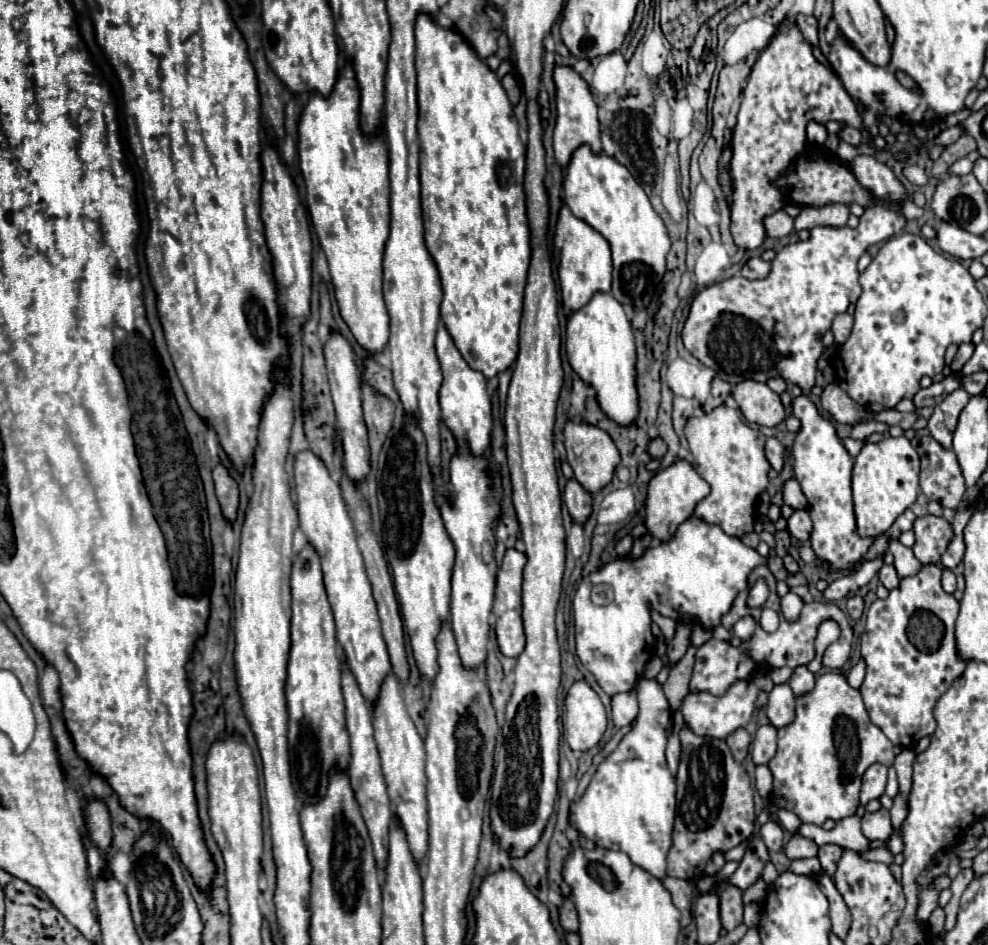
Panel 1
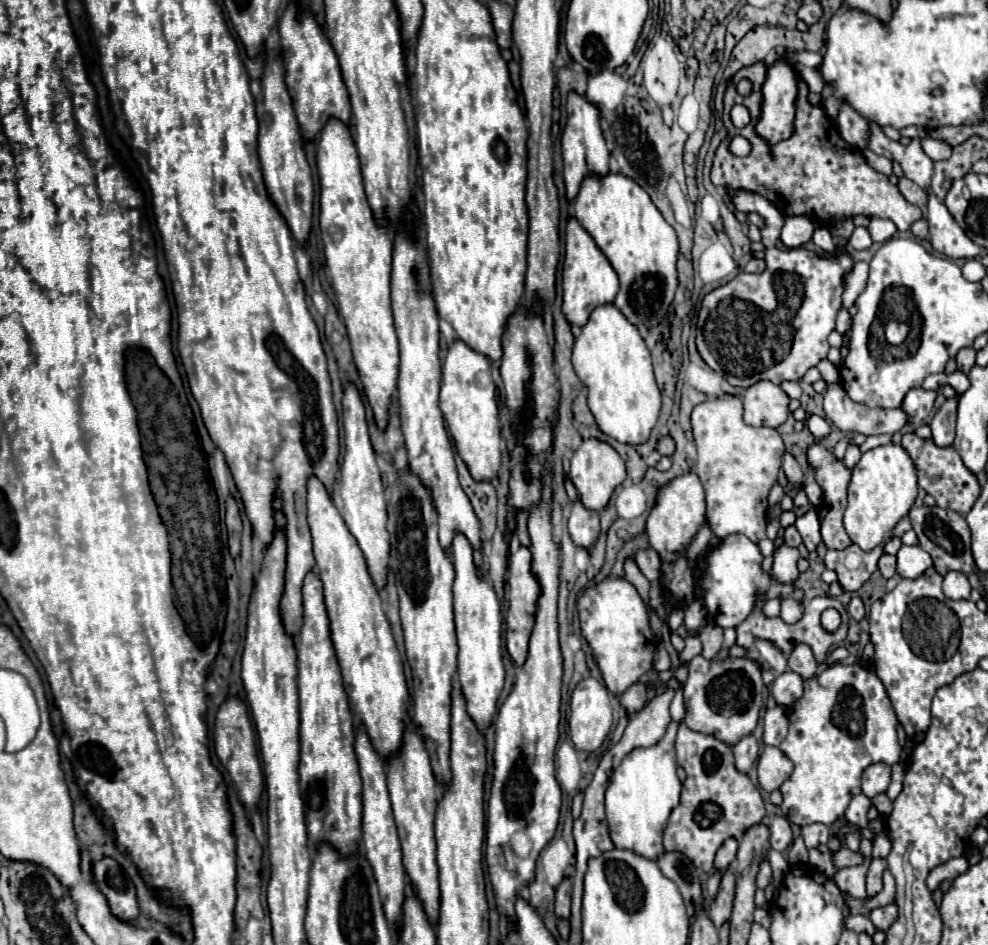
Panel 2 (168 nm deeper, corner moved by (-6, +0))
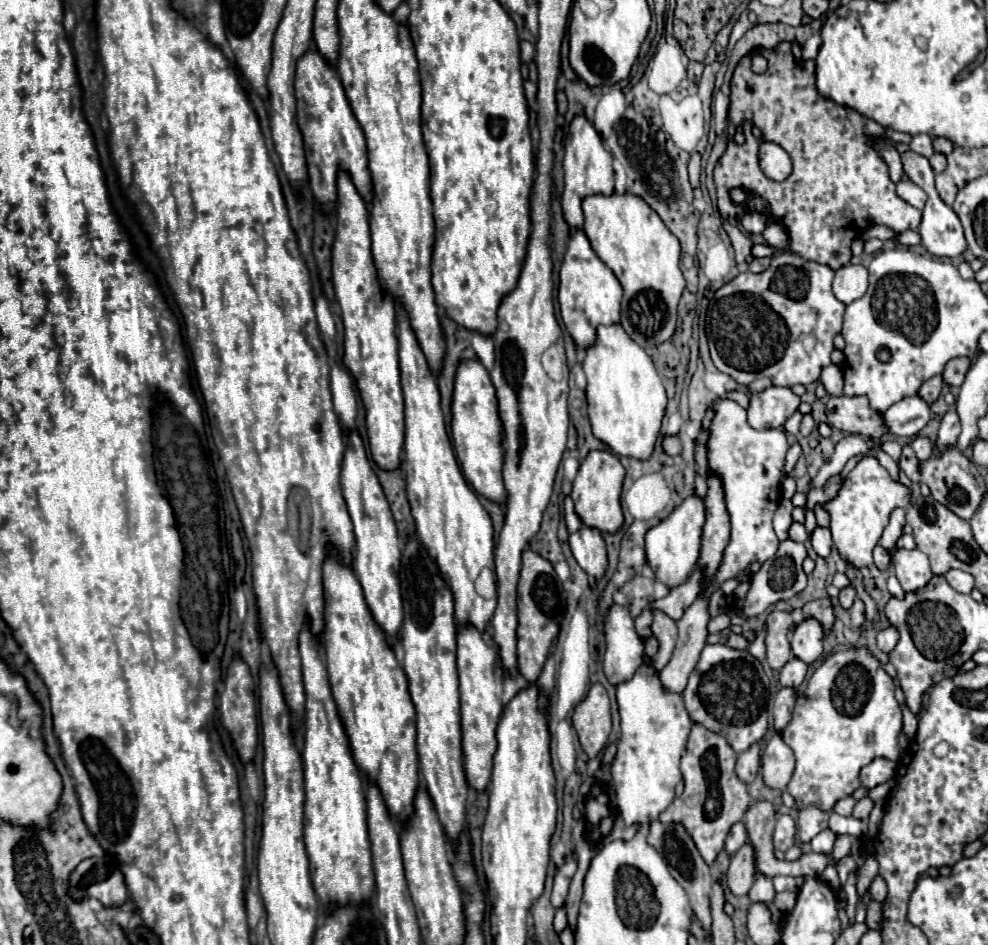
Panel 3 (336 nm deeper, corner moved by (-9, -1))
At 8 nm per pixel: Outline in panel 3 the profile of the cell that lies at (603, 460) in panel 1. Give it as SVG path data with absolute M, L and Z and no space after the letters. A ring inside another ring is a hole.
M592 450L586 456L586 460L580 464L578 476L574 480L574 490L570 494L574 500L574 510L584 526L614 534L624 524L624 516L622 516L622 508L620 508L622 480L624 480L624 468L622 468L618 456L604 452L604 450Z

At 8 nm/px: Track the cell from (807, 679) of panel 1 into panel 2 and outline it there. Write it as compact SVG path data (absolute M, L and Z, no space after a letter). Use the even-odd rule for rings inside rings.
M797 645L793 649L793 653L789 655L789 669L799 673L803 679L811 679L817 671L817 661L813 657L813 653L809 651L809 647L805 645Z

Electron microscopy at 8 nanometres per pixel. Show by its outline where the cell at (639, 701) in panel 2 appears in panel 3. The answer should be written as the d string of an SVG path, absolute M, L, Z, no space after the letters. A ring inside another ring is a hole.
M650 662L642 664L630 680L616 686L616 700L622 730L616 742L618 752L612 760L610 774L616 786L618 808L626 826L644 822L650 824L674 800L674 788L682 780L680 756L686 748L686 740L694 722L688 716L682 696L668 692L662 686L656 668Z

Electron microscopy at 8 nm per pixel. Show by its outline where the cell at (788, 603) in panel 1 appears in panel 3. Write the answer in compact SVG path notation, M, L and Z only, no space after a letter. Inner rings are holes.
M775 610L768 615L766 625L766 660L772 670L780 670L790 658L790 628L792 628L790 612Z

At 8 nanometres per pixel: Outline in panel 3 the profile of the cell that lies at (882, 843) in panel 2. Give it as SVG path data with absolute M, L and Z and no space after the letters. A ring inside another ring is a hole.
M866 856L864 866L858 868L858 880L856 880L856 890L859 898L858 905L860 904L862 896L864 896L864 892L870 888L872 880L876 876L878 876L878 864L876 864L876 860L872 856Z

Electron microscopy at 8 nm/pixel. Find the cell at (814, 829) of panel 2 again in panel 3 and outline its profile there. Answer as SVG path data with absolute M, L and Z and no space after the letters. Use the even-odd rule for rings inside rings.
M810 804L804 806L798 812L798 840L800 842L810 842L818 832L828 828L828 816L830 812Z

